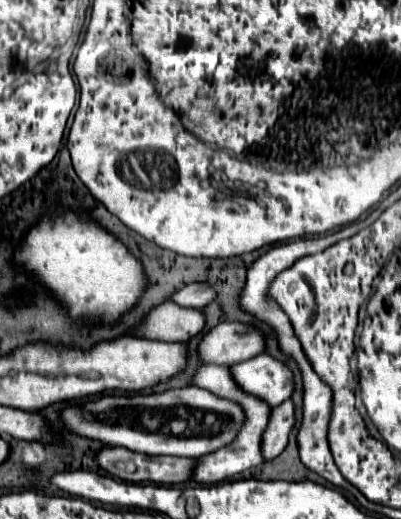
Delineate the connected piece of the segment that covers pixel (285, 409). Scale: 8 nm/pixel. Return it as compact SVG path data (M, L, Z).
M288 399L282 405L272 409L268 425L262 433L260 451L262 451L264 459L274 459L284 451L292 425L294 425L294 405Z

